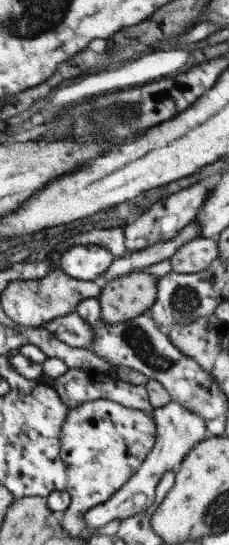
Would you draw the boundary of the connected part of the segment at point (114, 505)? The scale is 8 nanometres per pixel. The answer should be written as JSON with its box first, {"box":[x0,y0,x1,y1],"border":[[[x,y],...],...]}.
{"box":[82,401,206,529],"border":[[[170,401],[165,406],[153,408],[151,418],[155,424],[156,435],[152,448],[149,449],[133,476],[129,477],[129,480],[124,482],[109,500],[105,500],[105,503],[87,510],[82,518],[85,527],[99,529],[107,522],[115,520],[115,518],[123,520],[137,514],[138,511],[145,510],[154,502],[155,486],[160,481],[162,473],[166,470],[175,471],[187,452],[196,443],[206,438],[203,420],[199,416],[195,416],[194,412],[181,408],[177,402]]]}

